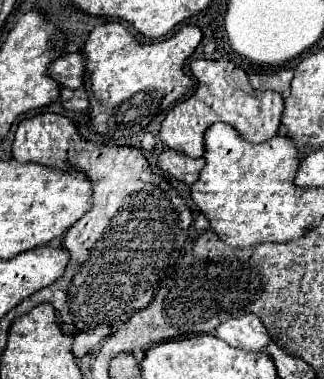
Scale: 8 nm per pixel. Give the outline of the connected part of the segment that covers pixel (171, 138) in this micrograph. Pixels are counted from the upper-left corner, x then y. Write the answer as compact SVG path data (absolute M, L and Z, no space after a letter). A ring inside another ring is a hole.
M192 61L192 77L196 79L194 93L176 103L174 109L166 115L160 129L160 141L191 158L200 158L204 154L204 131L218 121L232 125L242 139L248 143L264 143L272 139L280 127L284 99L276 91L256 91L248 83L246 73L228 61Z

